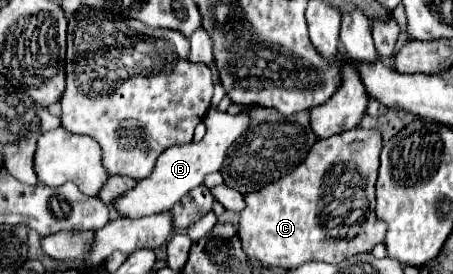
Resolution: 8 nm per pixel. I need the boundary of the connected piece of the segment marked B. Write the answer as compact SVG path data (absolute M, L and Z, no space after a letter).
M209 109L203 123L207 125L207 133L205 133L203 141L165 149L161 153L161 157L157 159L157 165L155 165L151 177L147 177L145 181L137 181L135 189L131 189L129 193L125 193L125 197L119 197L113 203L113 207L117 207L117 211L121 215L143 217L143 215L155 215L155 213L167 211L181 197L185 197L191 189L201 187L207 175L221 171L229 147L249 129L251 113L249 111L239 111L239 113L231 115L231 113L221 113L217 109Z

